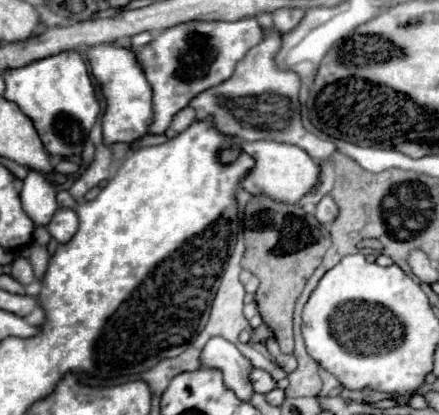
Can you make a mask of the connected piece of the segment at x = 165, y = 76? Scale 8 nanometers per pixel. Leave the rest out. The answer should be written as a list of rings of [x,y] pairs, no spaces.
[[[256,19],[248,21],[188,21],[170,27],[150,41],[138,55],[146,79],[152,87],[152,123],[148,135],[162,135],[172,117],[184,109],[198,93],[226,81],[246,51],[262,41],[262,27]]]

